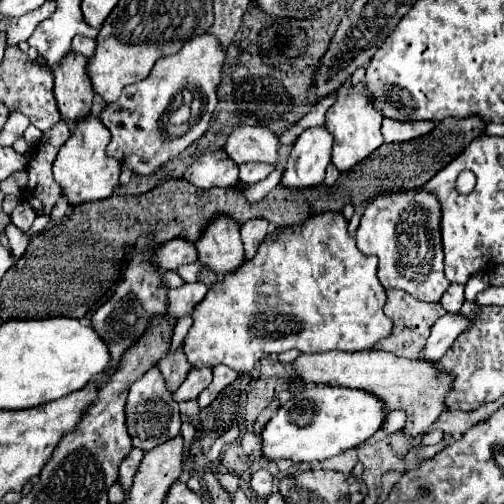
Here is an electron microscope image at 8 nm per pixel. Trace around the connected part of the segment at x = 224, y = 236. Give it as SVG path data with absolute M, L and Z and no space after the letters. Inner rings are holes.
M216 216L196 242L198 258L216 274L234 272L244 262L244 248L236 220Z

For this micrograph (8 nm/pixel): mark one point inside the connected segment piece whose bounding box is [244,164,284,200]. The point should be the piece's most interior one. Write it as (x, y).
(256, 191)

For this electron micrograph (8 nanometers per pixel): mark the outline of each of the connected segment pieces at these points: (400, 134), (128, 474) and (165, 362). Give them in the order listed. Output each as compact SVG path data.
M384 118L382 136L384 142L406 142L424 136L434 128L434 122L394 122Z
M132 448L130 454L128 454L128 456L122 460L122 464L120 464L120 476L118 476L118 482L120 482L120 486L122 486L122 490L124 490L126 496L130 494L132 480L134 480L136 472L138 472L138 464L140 464L140 460L142 460L142 450Z
M182 346L176 352L168 352L160 362L158 362L162 376L166 380L166 388L170 392L176 392L178 386L186 380L190 372L190 362L186 360L186 354L182 352Z

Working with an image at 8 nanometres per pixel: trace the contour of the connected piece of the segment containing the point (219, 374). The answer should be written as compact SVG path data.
M216 366L216 368L214 368L214 380L212 380L210 386L198 396L200 408L210 406L210 402L212 402L228 384L232 384L236 378L238 378L238 372L236 372L236 370L232 370L232 368L228 368L228 366Z

